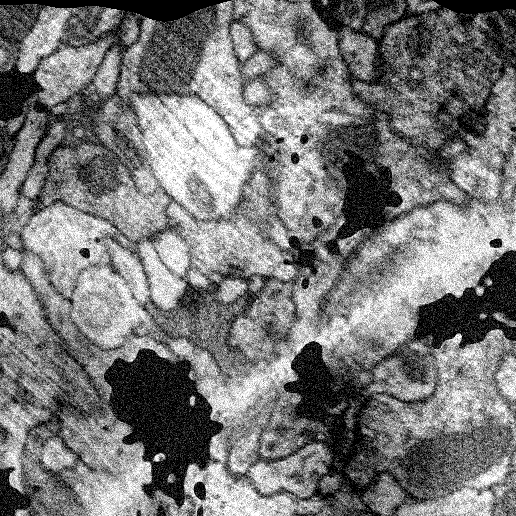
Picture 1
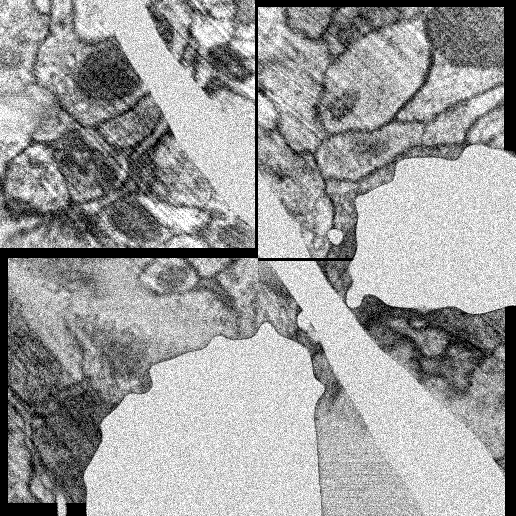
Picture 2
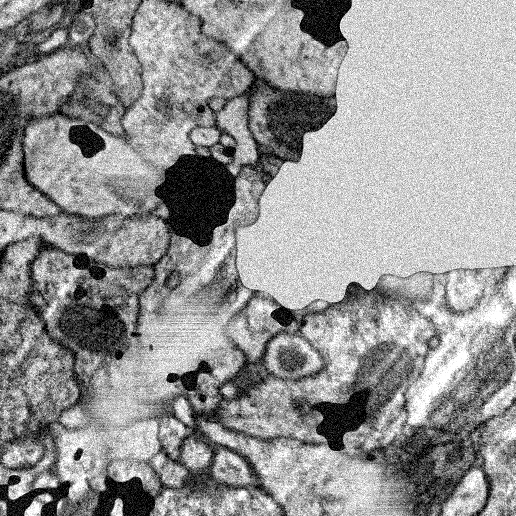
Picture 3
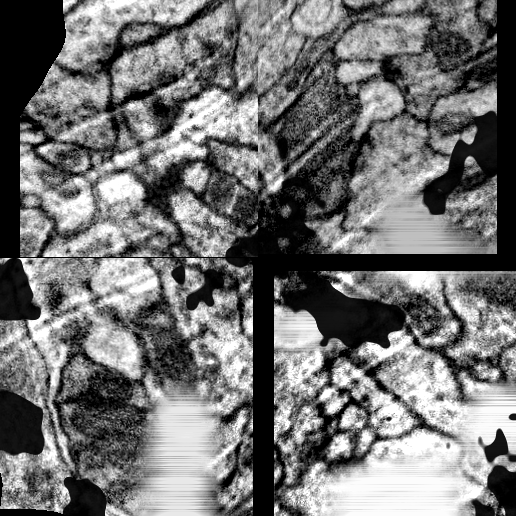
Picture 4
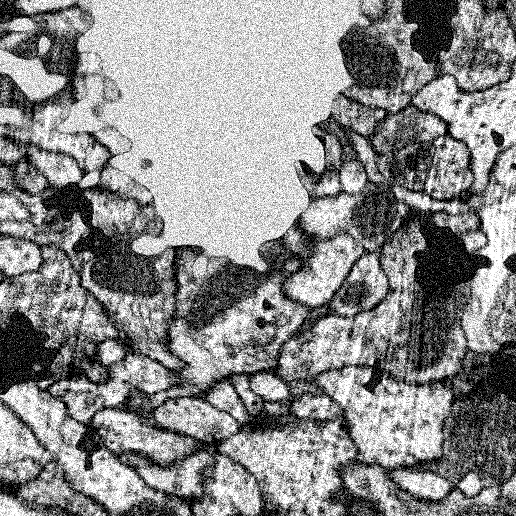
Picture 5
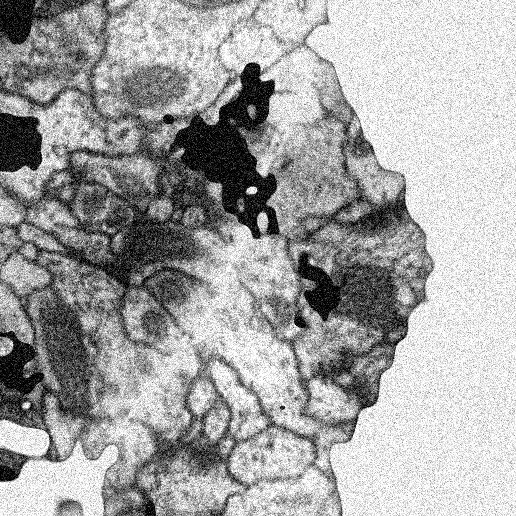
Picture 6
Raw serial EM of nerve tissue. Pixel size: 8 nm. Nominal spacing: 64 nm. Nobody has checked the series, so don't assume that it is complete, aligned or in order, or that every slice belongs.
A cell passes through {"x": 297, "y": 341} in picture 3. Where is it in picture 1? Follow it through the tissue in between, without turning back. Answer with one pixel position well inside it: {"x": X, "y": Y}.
{"x": 407, "y": 377}

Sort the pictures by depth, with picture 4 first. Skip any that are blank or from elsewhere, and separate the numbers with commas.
4, 6, 1, 5, 2, 3

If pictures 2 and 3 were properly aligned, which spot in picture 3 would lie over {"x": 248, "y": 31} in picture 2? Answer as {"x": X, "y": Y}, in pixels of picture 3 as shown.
{"x": 194, "y": 121}

